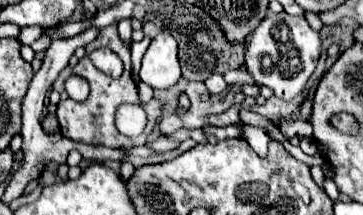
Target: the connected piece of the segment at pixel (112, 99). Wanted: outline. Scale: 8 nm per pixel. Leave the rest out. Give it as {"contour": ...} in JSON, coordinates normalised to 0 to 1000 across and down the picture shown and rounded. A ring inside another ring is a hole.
{"contour":[[[303,112],[303,121],[292,121],[292,130],[275,130],[270,177],[237,214],[237,260],[231,260],[204,316],[182,307],[182,316],[165,335],[160,372],[149,381],[149,419],[160,419],[165,447],[171,447],[171,456],[165,456],[165,484],[160,484],[160,512],[154,512],[154,540],[160,540],[160,567],[165,567],[165,623],[171,623],[176,642],[187,642],[187,651],[198,651],[198,660],[226,660],[226,670],[281,670],[281,679],[298,679],[298,688],[364,688],[364,679],[391,679],[391,670],[402,660],[408,623],[413,623],[413,614],[424,605],[424,586],[430,586],[435,540],[446,530],[452,474],[419,456],[408,484],[391,484],[397,521],[408,512],[408,521],[402,521],[402,530],[408,530],[408,577],[402,577],[402,605],[397,605],[380,642],[347,642],[347,633],[336,633],[336,623],[320,605],[320,586],[314,586],[320,502],[325,502],[331,484],[342,484],[342,474],[375,484],[375,465],[380,465],[375,381],[364,372],[358,219],[358,205],[347,205],[347,195],[325,167],[320,112]],[[281,219],[303,223],[303,233],[317,242],[331,265],[331,279],[342,288],[342,335],[336,335],[336,353],[331,353],[325,372],[314,372],[314,363],[292,353],[287,335],[275,335],[275,326],[253,298],[253,279],[242,270],[242,251],[248,251],[253,233]],[[193,353],[226,353],[231,372],[242,372],[242,391],[248,391],[248,447],[242,447],[231,474],[204,474],[204,465],[182,437],[176,381],[182,381],[182,363],[193,363]]]}

